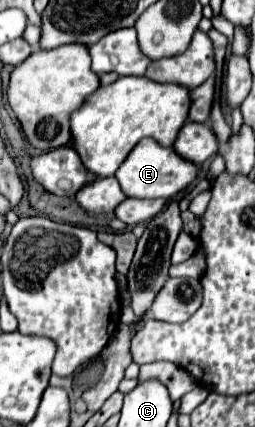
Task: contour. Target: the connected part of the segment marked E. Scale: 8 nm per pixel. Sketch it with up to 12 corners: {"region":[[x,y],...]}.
{"region":[[142,139],[118,167],[126,197],[172,199],[200,167]]}

